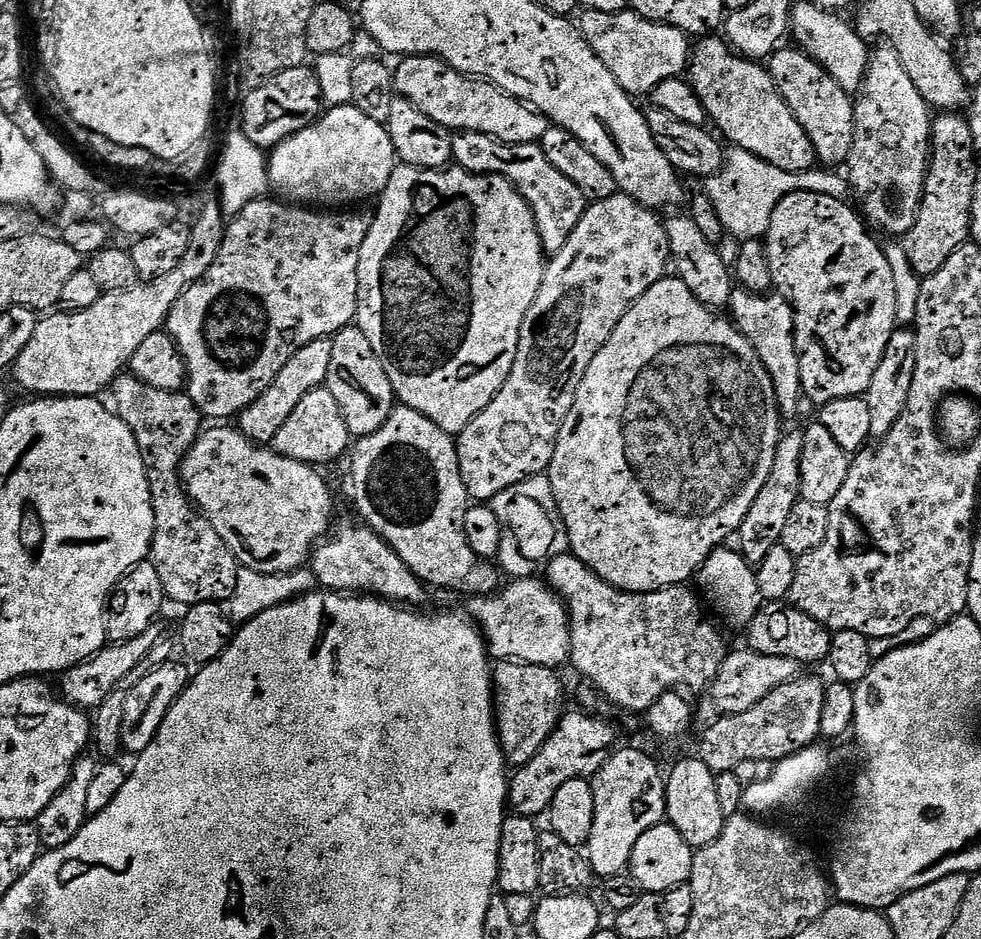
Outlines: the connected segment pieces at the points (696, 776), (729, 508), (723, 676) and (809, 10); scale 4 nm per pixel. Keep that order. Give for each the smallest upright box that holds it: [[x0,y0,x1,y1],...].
[[666,759,726,849],[546,278,782,592],[698,650,802,726],[790,2,870,94]]

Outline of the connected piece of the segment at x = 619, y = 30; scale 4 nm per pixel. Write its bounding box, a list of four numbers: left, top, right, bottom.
[578,10,690,98]

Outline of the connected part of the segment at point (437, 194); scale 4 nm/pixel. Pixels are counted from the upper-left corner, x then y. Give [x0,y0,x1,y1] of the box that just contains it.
[358,162,546,434]

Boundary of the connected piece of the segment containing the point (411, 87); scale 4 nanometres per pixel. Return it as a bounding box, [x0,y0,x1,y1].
[394,56,550,145]

